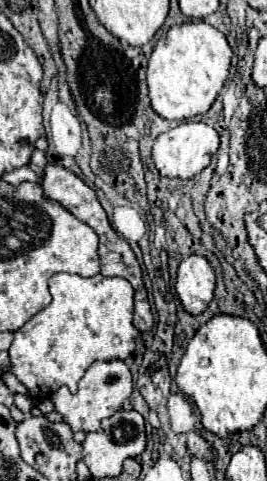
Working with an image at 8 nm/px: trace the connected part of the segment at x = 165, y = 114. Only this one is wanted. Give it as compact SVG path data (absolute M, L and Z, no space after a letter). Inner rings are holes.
M203 20L169 28L151 52L147 68L153 110L167 120L187 120L205 114L221 92L231 66L231 46L223 32Z

